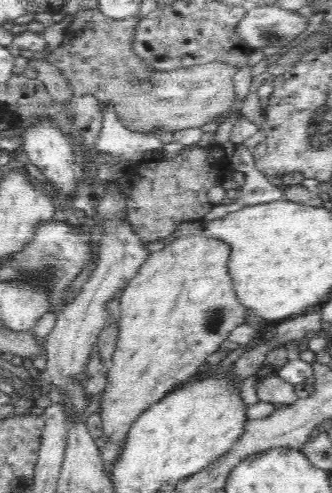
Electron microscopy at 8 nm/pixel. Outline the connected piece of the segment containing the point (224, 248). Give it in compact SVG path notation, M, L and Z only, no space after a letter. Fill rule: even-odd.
M203 231L186 236L176 234L167 240L163 249L150 253L147 261L123 289L120 297L119 339L106 375L108 385L99 395L101 426L108 439L99 453L107 476L121 448L125 446L131 424L139 415L166 397L176 385L197 374L199 367L206 363L205 359L217 351L235 327L244 323L247 309L235 295L227 271L229 253L231 246L207 236Z

